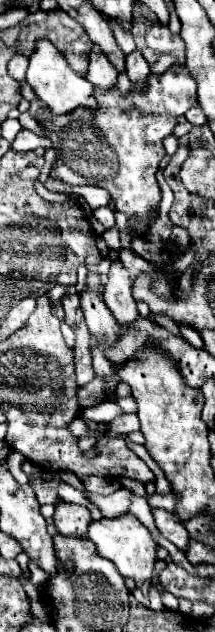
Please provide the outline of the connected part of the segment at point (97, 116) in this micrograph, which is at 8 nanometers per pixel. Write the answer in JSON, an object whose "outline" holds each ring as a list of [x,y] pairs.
{"outline":[[[171,66],[161,76],[149,74],[145,88],[139,90],[137,86],[131,86],[131,90],[125,96],[121,94],[119,86],[113,86],[111,90],[95,88],[95,100],[99,104],[95,110],[75,108],[69,114],[59,116],[59,114],[51,112],[49,108],[45,108],[39,114],[35,114],[35,120],[43,126],[45,136],[51,140],[51,144],[57,152],[57,160],[55,160],[51,178],[61,180],[61,182],[71,184],[71,186],[105,188],[113,196],[115,208],[119,212],[125,212],[129,218],[133,218],[137,214],[137,216],[143,218],[145,224],[149,224],[155,216],[153,210],[159,206],[159,200],[161,200],[161,192],[159,192],[159,186],[157,186],[157,180],[155,180],[155,172],[159,168],[159,162],[165,156],[163,138],[173,132],[179,116],[183,116],[189,108],[197,106],[195,80],[191,78],[187,66]]]}

